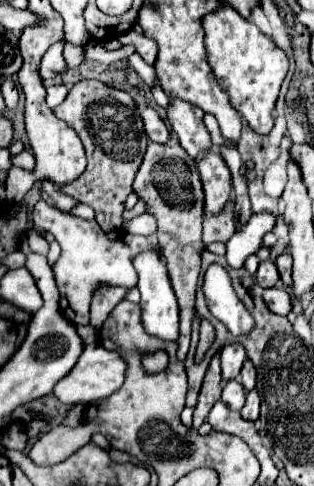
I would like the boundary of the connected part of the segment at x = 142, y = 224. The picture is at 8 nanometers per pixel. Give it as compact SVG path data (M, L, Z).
M143 215L133 217L131 223L127 225L127 231L135 233L135 235L145 235L145 237L153 235L157 229L157 223L155 223L155 219L151 219L151 215L145 215L145 217L149 217L149 219L143 219Z

